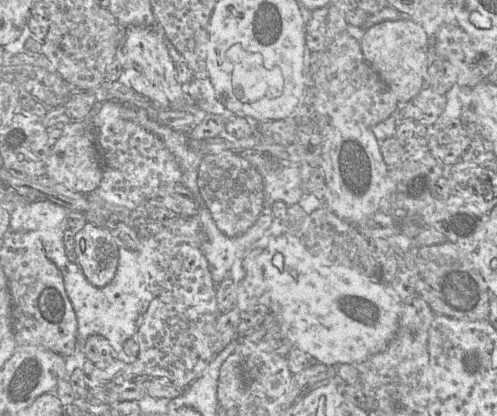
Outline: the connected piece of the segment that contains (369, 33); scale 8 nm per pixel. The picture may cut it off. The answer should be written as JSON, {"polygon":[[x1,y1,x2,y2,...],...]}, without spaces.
{"polygon":[[405,16,363,28,359,43,364,59,376,71,399,104,411,101,426,86,429,64,428,36,422,24]]}

